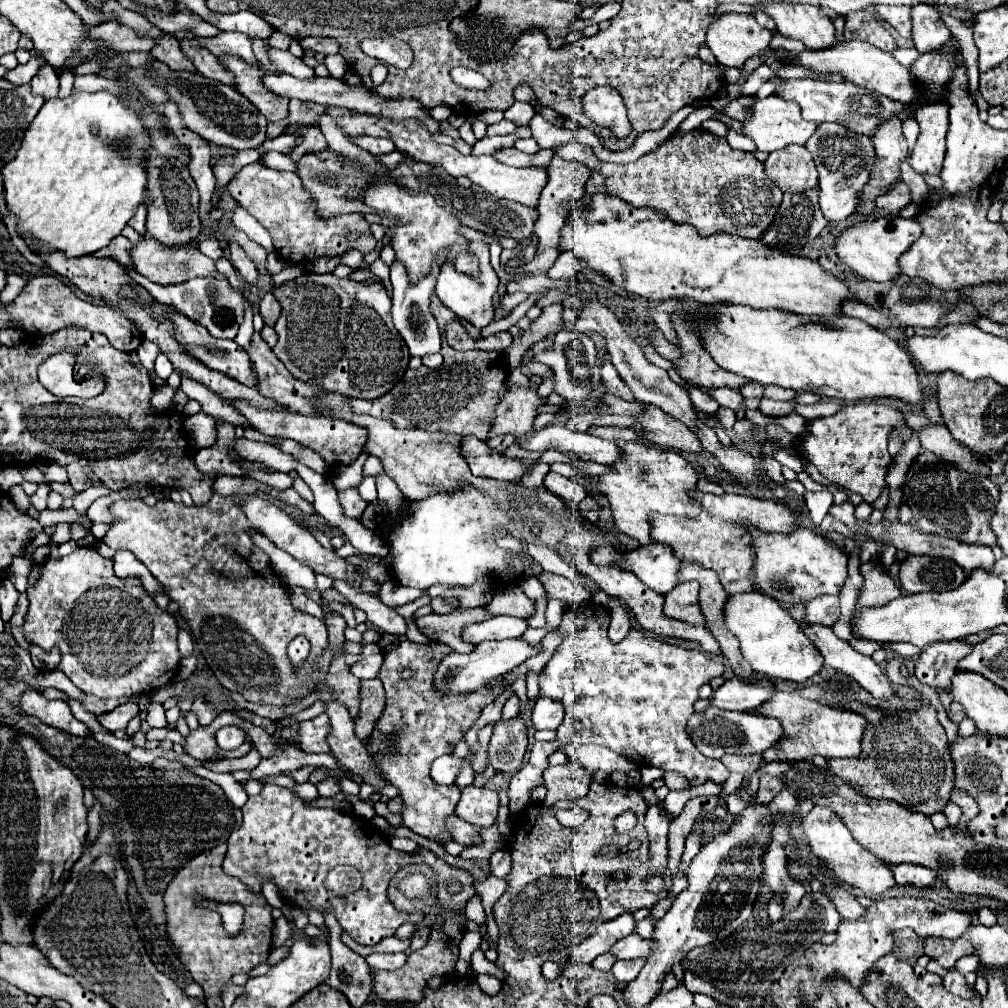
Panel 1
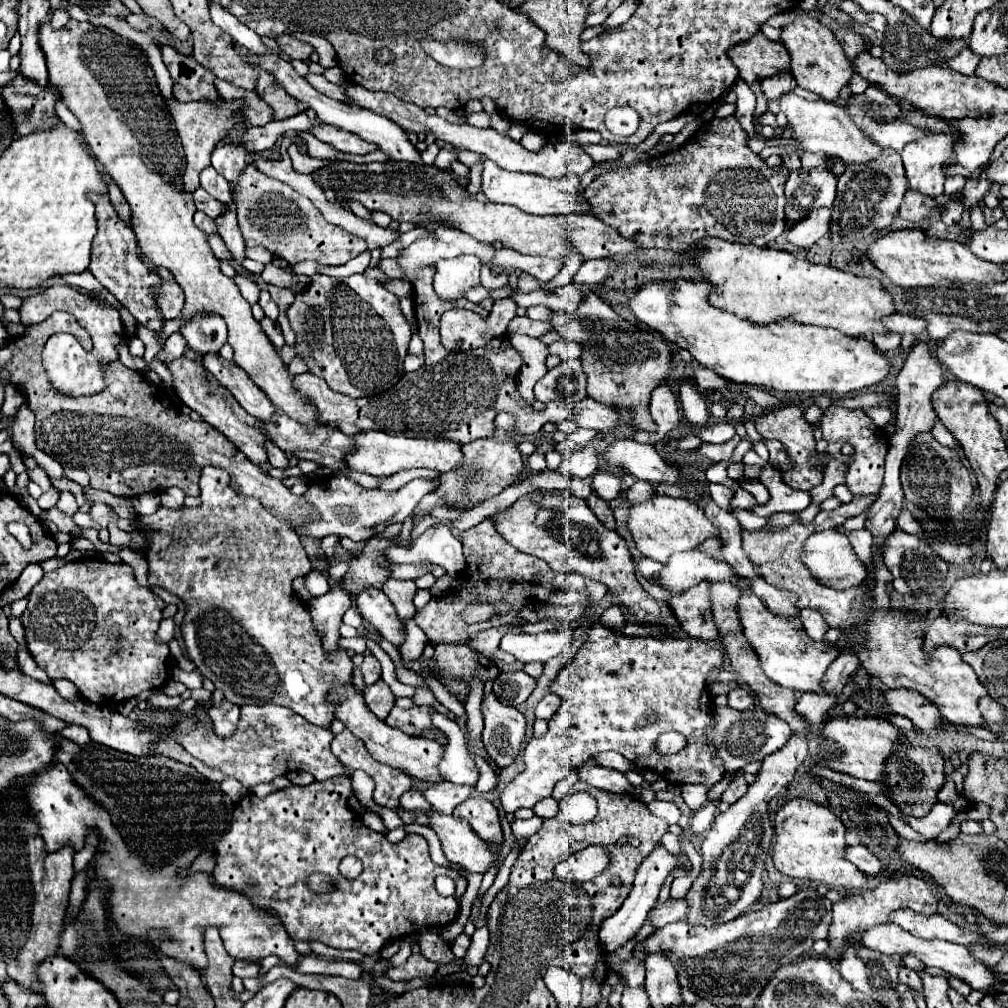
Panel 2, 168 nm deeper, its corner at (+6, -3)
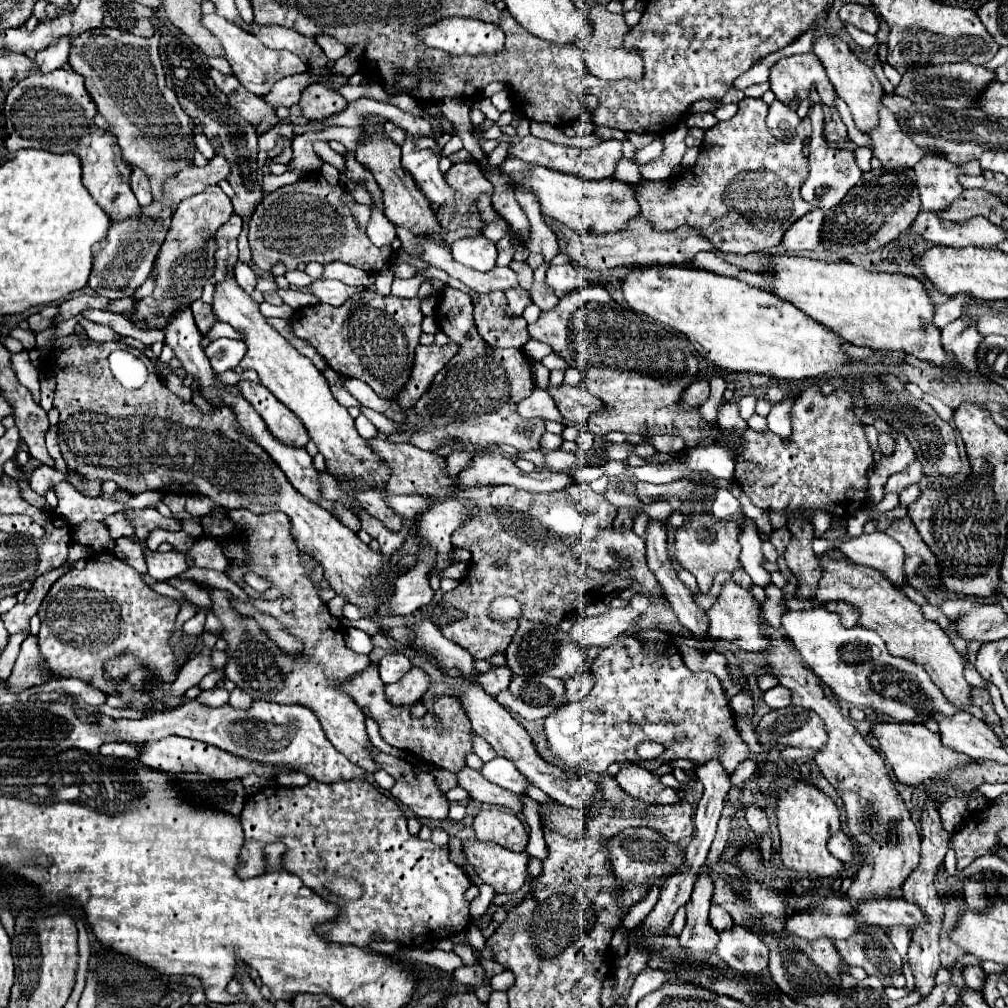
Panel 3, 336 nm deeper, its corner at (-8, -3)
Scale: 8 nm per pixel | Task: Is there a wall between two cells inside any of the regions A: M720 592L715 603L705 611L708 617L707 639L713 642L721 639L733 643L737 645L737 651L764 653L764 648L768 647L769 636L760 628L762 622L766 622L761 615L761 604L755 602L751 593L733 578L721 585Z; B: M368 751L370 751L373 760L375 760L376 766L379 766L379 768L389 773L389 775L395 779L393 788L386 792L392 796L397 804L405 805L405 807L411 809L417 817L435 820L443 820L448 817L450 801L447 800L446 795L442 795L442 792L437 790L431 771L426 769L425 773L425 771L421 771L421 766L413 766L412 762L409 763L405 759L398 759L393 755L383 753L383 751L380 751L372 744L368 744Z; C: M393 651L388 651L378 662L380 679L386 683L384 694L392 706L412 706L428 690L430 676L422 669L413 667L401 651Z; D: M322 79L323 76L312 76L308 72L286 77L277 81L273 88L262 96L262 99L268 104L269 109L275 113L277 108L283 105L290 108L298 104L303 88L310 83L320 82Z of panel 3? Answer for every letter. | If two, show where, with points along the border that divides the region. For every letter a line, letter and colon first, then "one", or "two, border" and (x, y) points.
A: one
B: one
C: two, border (412, 668), (395, 682), (386, 685)
D: one

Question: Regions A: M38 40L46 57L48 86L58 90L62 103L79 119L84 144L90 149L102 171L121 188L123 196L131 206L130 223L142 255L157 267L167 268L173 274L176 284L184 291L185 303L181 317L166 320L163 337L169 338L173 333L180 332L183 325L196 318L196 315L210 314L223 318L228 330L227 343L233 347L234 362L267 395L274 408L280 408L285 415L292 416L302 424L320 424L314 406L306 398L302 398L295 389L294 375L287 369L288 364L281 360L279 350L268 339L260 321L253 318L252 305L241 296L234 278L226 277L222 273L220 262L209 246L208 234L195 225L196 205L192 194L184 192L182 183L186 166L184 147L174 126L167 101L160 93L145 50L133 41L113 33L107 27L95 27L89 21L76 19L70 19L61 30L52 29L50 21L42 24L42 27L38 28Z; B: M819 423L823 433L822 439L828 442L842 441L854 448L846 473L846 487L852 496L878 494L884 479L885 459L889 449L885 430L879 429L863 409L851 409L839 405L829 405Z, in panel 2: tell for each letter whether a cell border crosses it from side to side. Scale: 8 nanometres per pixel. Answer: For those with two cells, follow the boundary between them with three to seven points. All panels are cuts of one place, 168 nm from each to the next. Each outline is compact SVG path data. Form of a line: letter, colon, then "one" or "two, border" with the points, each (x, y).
A: one
B: one

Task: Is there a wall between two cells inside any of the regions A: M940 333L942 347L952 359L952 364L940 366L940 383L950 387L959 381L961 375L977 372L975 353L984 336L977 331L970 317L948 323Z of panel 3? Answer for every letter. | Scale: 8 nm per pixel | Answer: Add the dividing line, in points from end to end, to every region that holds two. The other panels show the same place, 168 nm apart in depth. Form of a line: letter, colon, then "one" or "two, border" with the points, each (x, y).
A: one

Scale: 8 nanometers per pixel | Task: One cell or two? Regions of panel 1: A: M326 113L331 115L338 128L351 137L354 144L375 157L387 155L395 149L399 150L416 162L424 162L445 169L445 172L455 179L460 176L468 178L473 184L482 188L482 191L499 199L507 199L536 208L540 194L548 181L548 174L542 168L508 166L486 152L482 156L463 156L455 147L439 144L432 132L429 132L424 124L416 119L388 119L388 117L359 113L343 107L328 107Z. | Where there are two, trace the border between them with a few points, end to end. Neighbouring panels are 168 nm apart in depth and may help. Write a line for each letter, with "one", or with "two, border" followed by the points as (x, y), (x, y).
A: two, border (351, 137), (359, 135), (388, 137), (396, 148)

